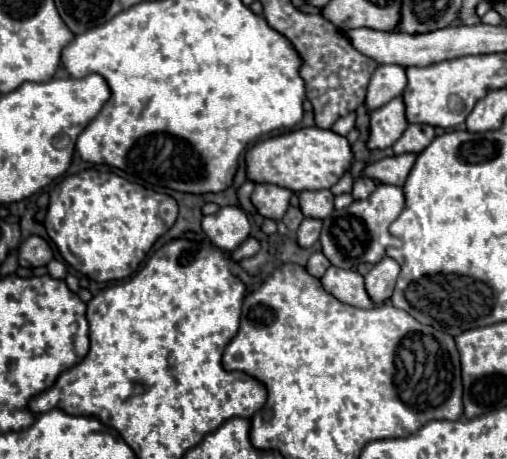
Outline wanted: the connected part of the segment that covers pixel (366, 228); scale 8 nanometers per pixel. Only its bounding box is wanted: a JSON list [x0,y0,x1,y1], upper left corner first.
[320,184,406,268]

